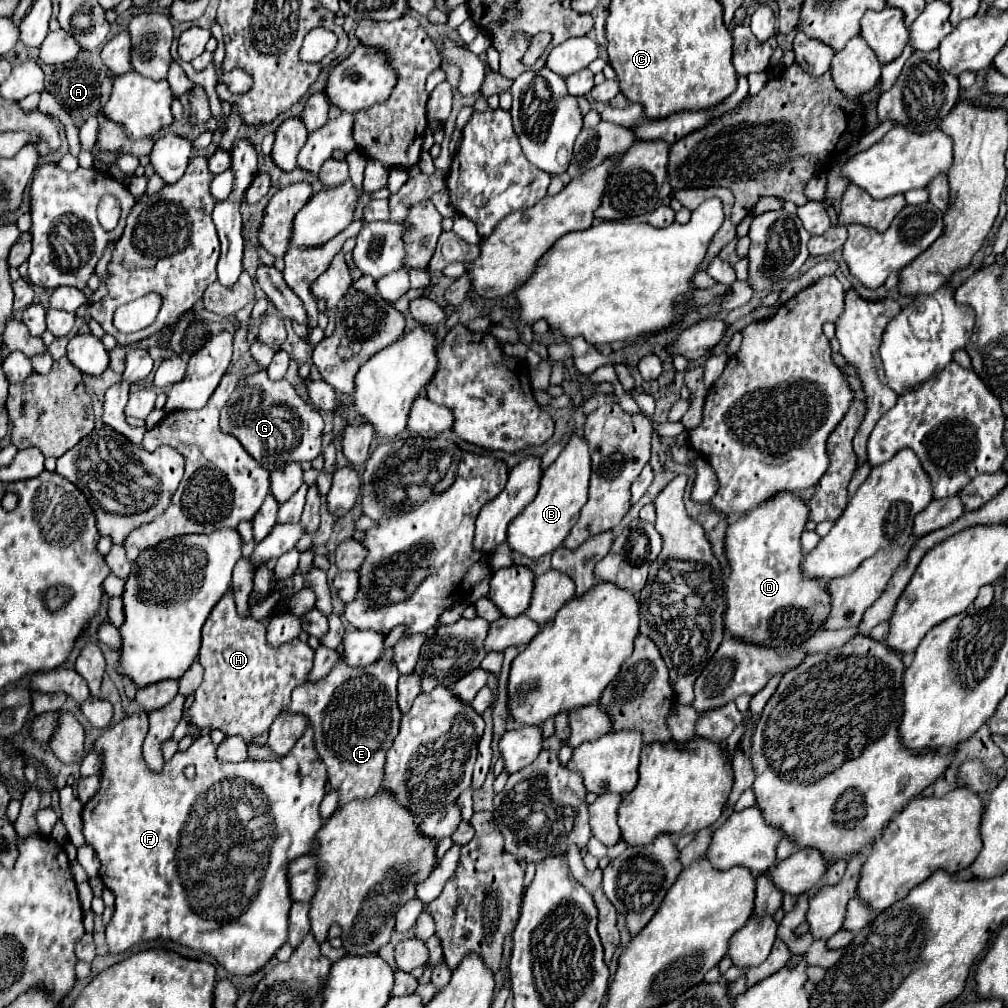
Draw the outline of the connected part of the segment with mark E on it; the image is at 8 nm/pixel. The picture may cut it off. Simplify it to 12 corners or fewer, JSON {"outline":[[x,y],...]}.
{"outline":[[336,662],[282,714],[314,724],[338,808],[382,786],[398,670]]}

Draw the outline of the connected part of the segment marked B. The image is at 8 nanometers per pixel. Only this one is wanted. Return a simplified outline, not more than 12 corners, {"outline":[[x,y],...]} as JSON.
{"outline":[[572,436],[508,526],[528,558],[554,552],[588,498],[590,452]]}

